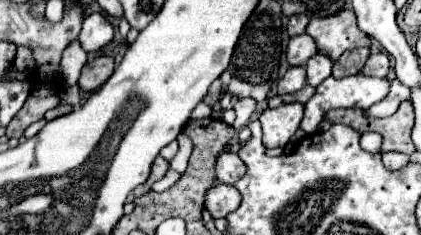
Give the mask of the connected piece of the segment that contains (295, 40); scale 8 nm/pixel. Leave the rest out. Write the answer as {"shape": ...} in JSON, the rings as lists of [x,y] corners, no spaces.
{"shape":[[[308,33],[290,37],[288,51],[286,51],[290,65],[306,65],[306,61],[316,53],[318,53],[318,47],[316,47],[314,39]]]}

